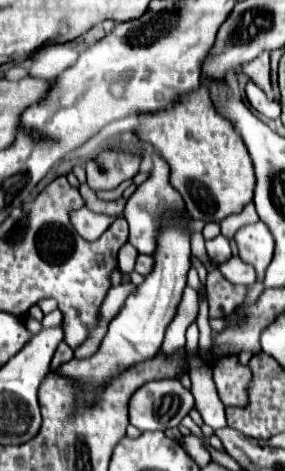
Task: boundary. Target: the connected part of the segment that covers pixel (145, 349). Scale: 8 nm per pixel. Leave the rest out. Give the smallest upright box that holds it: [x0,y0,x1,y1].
[55,212,204,402]

